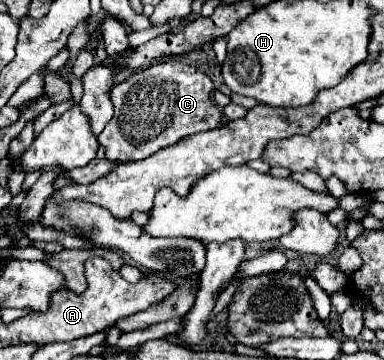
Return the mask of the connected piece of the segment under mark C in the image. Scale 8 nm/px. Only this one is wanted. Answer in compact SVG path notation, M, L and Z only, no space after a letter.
M183 62L155 64L115 84L111 90L115 116L99 134L105 158L115 162L143 160L185 136L217 128L221 124L221 110L211 102L213 88L207 72Z

